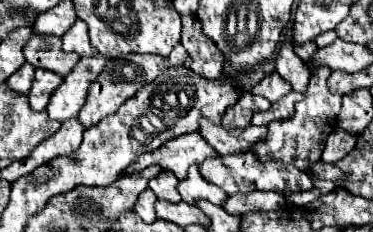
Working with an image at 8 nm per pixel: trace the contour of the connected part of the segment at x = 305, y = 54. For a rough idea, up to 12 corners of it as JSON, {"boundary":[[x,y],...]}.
{"boundary":[[315,41],[297,45],[293,49],[303,61],[311,61],[317,45]]}

